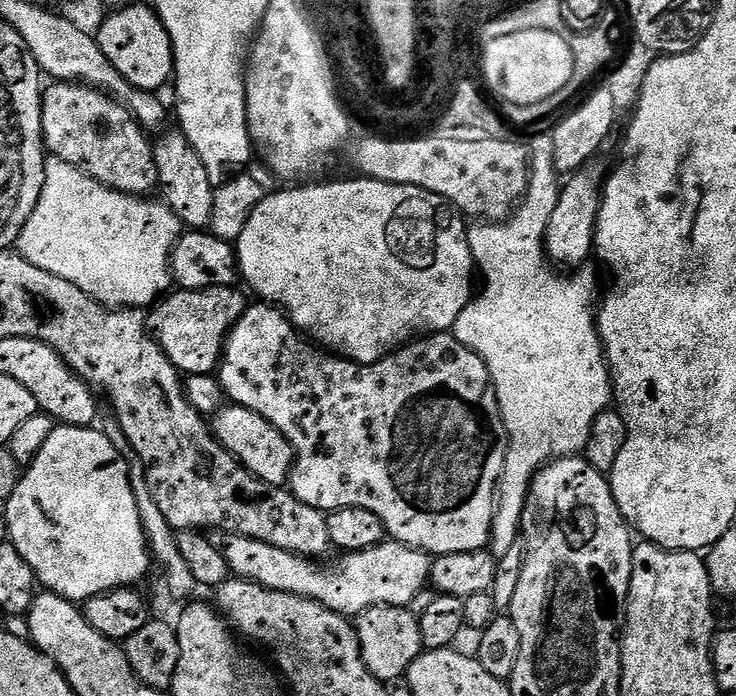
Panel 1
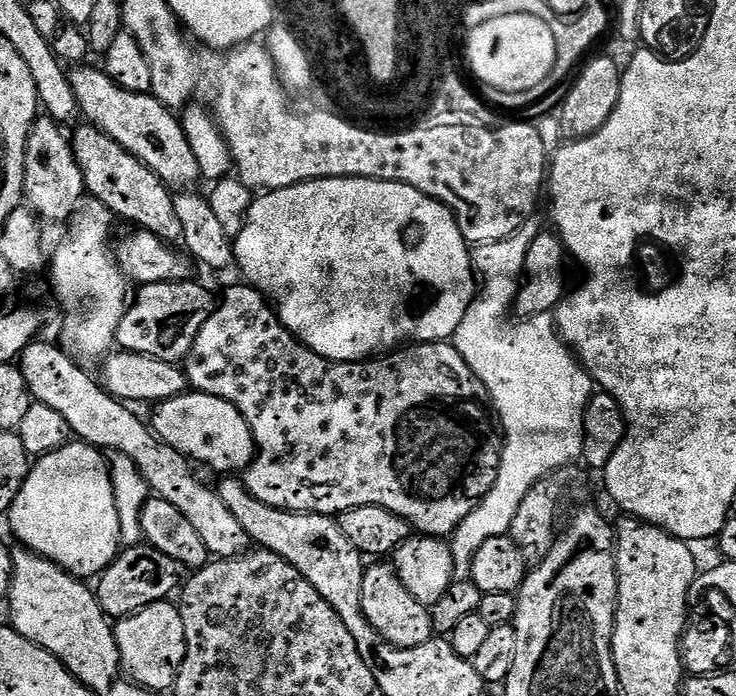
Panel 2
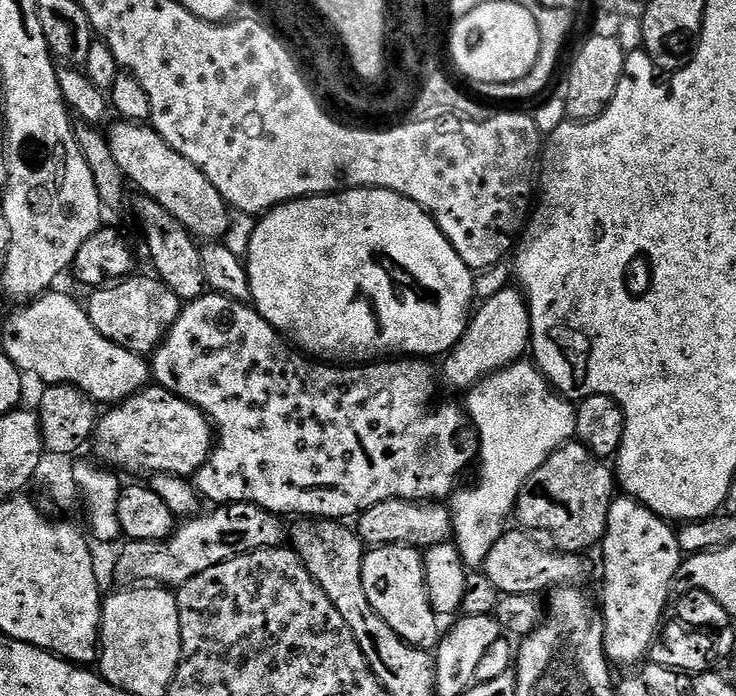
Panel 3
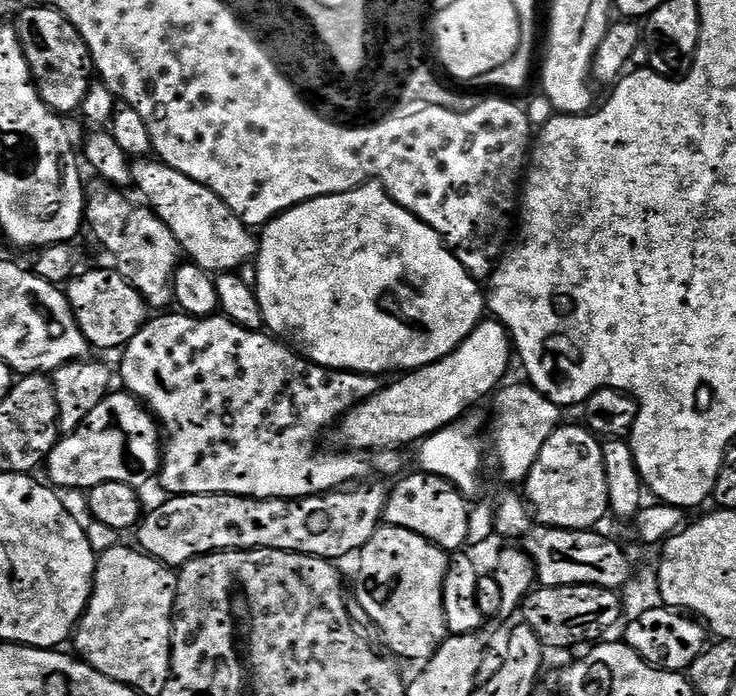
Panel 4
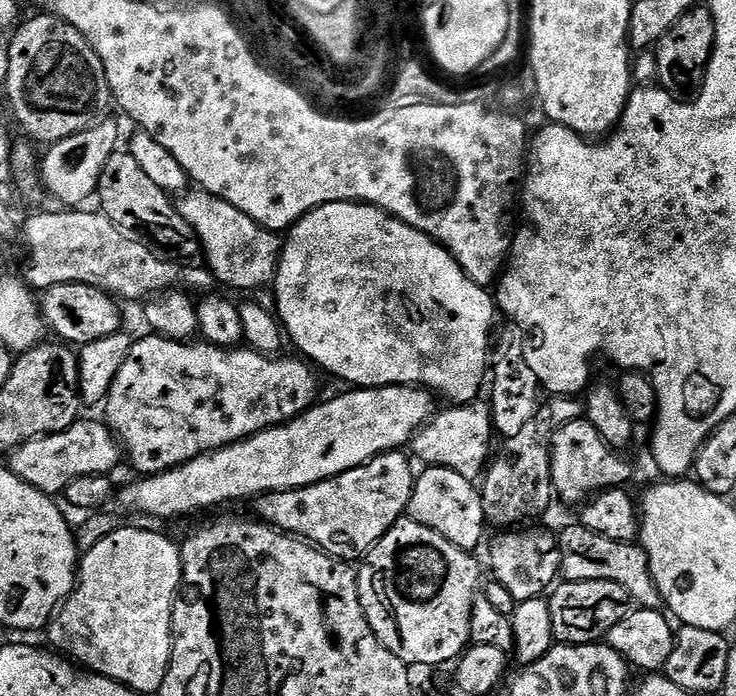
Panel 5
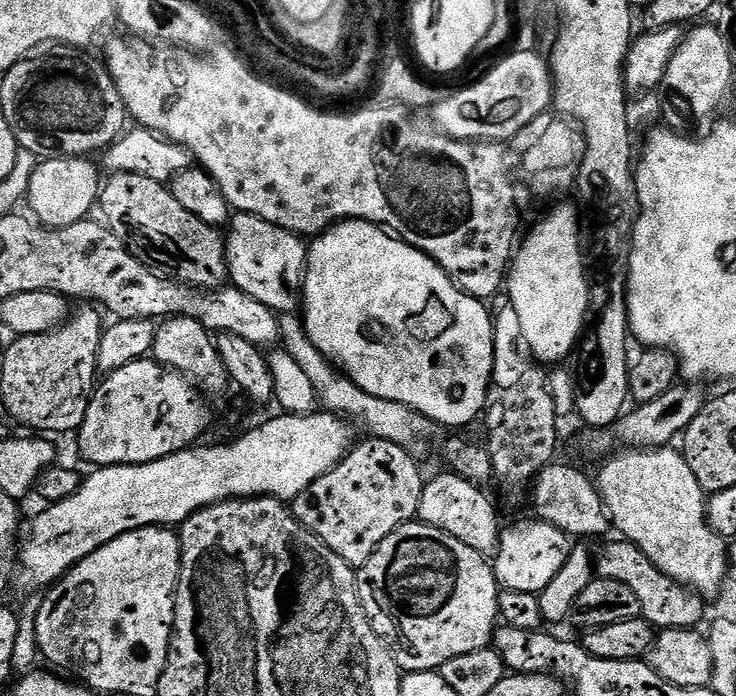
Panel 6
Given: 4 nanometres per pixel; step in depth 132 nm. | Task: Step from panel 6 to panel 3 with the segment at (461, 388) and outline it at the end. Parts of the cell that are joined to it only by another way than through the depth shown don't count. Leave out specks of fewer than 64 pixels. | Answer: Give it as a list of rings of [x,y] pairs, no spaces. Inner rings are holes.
[[[349,188],[323,196],[303,196],[301,200],[287,200],[277,208],[270,209],[259,217],[256,229],[248,240],[246,267],[252,291],[251,303],[270,326],[274,326],[281,336],[287,338],[299,351],[320,362],[335,362],[340,366],[359,366],[369,362],[379,362],[385,358],[437,358],[452,351],[468,329],[470,313],[473,311],[472,291],[476,284],[472,281],[473,269],[462,262],[462,258],[450,246],[432,215],[418,206],[410,198],[385,188]]]

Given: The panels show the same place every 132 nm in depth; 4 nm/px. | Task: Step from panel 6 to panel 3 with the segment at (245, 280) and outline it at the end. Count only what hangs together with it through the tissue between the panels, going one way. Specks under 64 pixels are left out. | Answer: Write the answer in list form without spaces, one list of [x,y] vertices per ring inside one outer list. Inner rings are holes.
[[[117,119],[115,123],[112,129],[107,129],[106,135],[110,142],[110,150],[114,150],[114,162],[118,162],[125,181],[129,185],[137,184],[147,199],[158,202],[158,206],[170,210],[170,214],[174,214],[174,218],[178,218],[178,222],[182,222],[182,226],[186,226],[186,230],[191,232],[193,237],[204,242],[216,242],[224,238],[228,232],[230,206],[222,198],[222,194],[218,194],[216,187],[208,181],[206,174],[202,174],[202,170],[194,166],[190,158],[182,158],[182,154],[171,148],[166,138],[162,138],[162,134],[158,134],[156,129],[147,123],[122,119]]]

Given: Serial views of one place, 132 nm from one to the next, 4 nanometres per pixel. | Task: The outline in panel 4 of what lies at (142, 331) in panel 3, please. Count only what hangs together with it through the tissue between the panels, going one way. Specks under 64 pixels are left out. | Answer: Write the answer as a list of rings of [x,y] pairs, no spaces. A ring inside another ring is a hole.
[[[111,267],[83,272],[69,280],[66,285],[66,295],[82,334],[88,339],[93,349],[123,349],[149,319],[148,305],[144,303],[136,287],[126,282],[126,278],[122,278],[122,274],[118,274]]]

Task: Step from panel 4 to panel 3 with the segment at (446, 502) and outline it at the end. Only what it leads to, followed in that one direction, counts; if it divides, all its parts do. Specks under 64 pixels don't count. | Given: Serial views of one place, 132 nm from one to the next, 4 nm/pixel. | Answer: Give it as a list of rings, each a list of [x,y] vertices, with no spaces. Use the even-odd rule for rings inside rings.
[[[394,498],[378,502],[378,506],[370,506],[361,512],[355,521],[354,531],[369,549],[381,548],[387,544],[409,544],[412,548],[427,550],[439,544],[449,543],[453,539],[452,510],[444,502]]]

